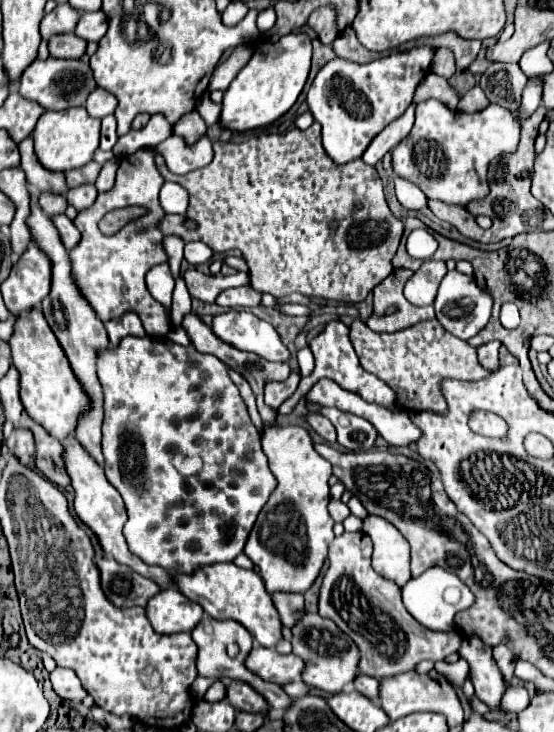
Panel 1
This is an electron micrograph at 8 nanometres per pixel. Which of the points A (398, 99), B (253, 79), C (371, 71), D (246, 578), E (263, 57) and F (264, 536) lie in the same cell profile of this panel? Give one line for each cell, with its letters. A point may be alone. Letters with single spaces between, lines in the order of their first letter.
A C
B E
D
F

